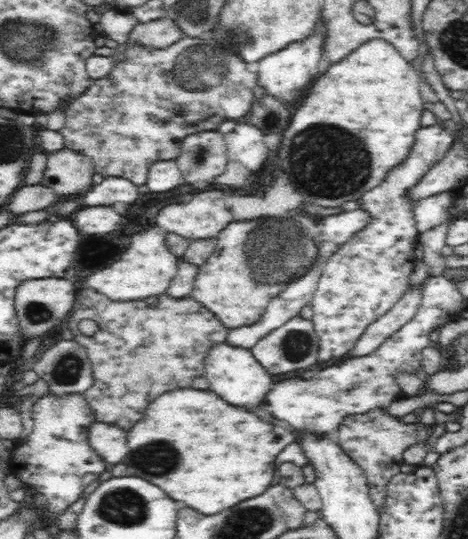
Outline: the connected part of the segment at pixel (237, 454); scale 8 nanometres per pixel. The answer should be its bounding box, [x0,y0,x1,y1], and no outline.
[122,389,297,514]

